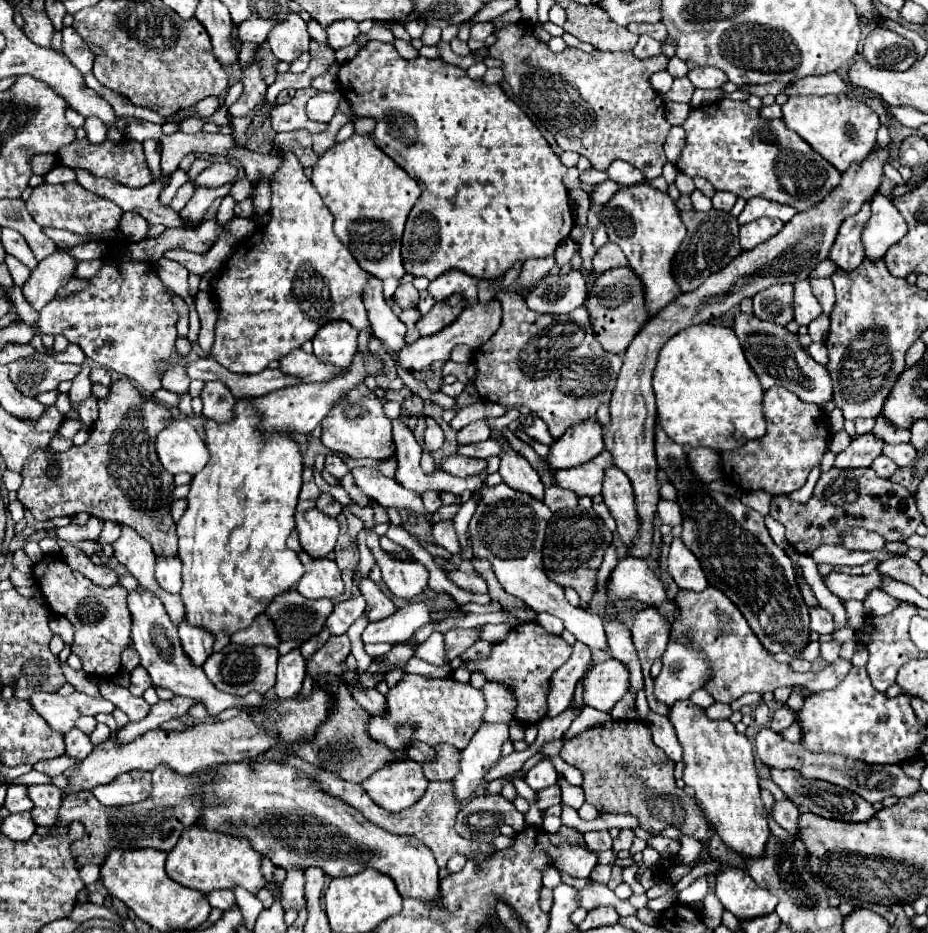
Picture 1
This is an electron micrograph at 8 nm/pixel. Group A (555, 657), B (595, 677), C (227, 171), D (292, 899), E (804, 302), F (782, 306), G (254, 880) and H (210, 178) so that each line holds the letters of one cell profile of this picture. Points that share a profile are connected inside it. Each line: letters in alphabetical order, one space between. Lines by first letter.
A
B
C H
D
E
F
G

